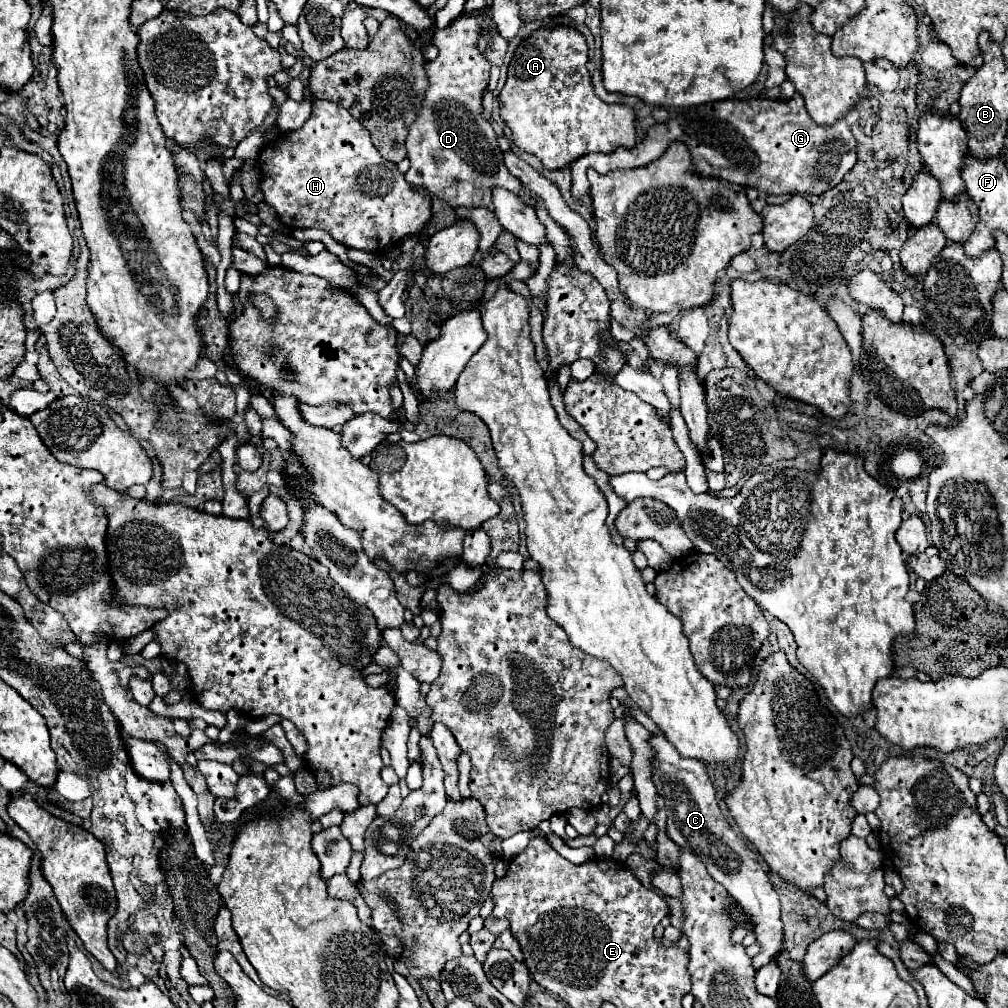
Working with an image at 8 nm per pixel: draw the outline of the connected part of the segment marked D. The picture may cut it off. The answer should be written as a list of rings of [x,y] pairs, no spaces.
[[[489,13],[459,15],[449,27],[437,29],[439,57],[425,63],[429,87],[423,107],[409,127],[407,157],[411,169],[405,179],[411,187],[423,187],[441,201],[455,207],[475,209],[487,207],[493,211],[493,189],[503,187],[515,193],[525,205],[535,207],[535,199],[525,193],[525,187],[515,179],[503,161],[503,151],[489,121],[483,117],[481,97],[489,83],[491,63],[479,53],[477,41],[481,31],[497,31]]]

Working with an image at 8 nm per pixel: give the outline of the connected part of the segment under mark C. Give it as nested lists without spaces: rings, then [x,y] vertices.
[[[653,735],[651,745],[657,751],[657,767],[653,771],[653,783],[659,791],[659,795],[663,795],[665,799],[665,811],[667,811],[667,833],[669,837],[679,845],[679,847],[691,847],[691,851],[697,853],[697,857],[705,863],[707,871],[711,873],[711,877],[721,883],[729,895],[743,907],[743,913],[749,917],[751,925],[753,925],[753,933],[757,943],[761,943],[761,953],[757,957],[753,957],[753,967],[761,969],[767,963],[777,961],[777,955],[783,951],[783,923],[781,923],[781,909],[779,909],[779,895],[775,893],[769,875],[761,869],[757,855],[737,837],[737,833],[731,829],[731,825],[727,823],[727,819],[723,817],[719,805],[717,805],[717,797],[715,797],[715,789],[711,785],[711,779],[707,775],[707,769],[701,761],[697,759],[687,759],[681,757],[679,751],[675,751],[675,747],[671,747],[671,743],[665,739],[665,735]]]

